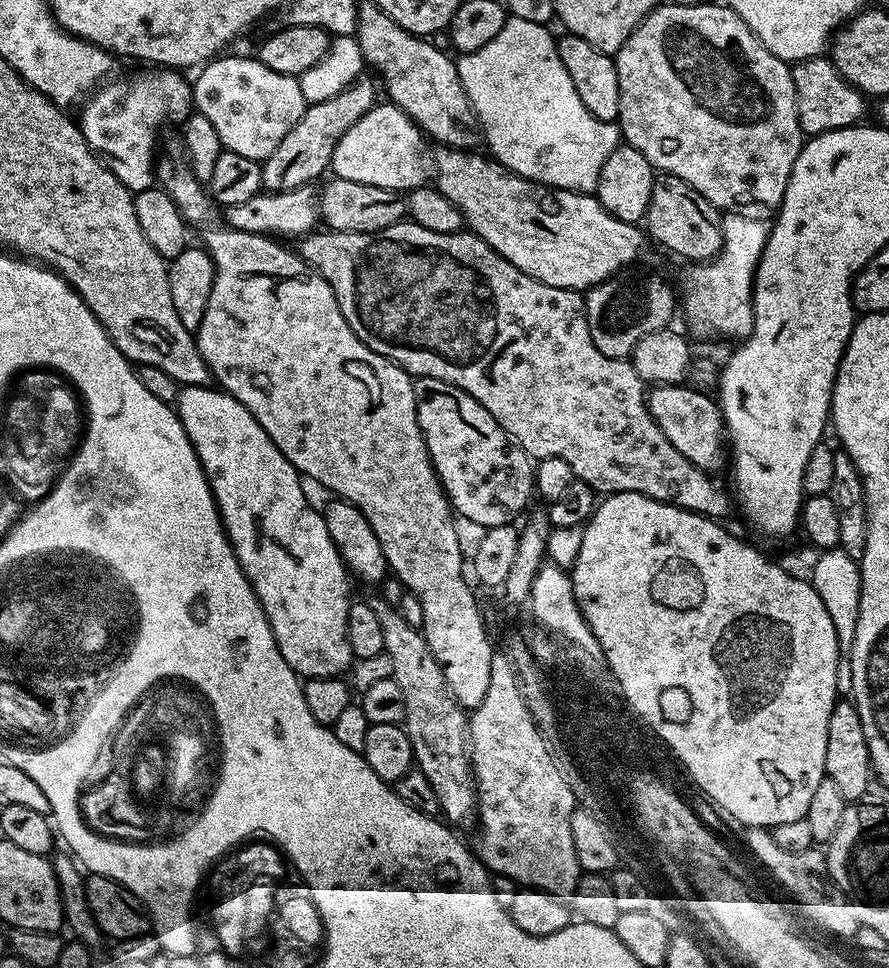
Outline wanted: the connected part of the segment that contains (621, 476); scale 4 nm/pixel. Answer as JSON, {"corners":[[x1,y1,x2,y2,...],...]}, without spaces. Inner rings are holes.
{"corners":[[401,222,390,226,386,230,377,232,334,232,331,230,313,230,306,236,299,237,298,255,300,259,310,265,313,270,328,283,330,290,334,290,334,298,342,310,342,318,354,330,354,334,370,350,382,354,388,360,400,365,409,376,419,378,438,378,474,398,489,414,502,426,508,439,521,448,529,458,539,462,546,458,562,458,562,462,570,462,573,477,586,482,597,494,611,494,613,492,637,492,643,496,654,498,658,502,673,504,691,512,699,512,701,516,709,516,720,522,725,518,733,501,711,480,705,469,694,466,690,458,678,454,674,446,662,434,658,422,648,409,645,381,634,370,631,359,615,360,606,358,598,346,594,346,594,338,590,338,588,315,584,309,585,297,579,291,558,286,546,286,546,282,538,282,530,278,518,266,514,266,502,254,495,252,481,236,473,236,471,231,461,230,454,234,434,234,434,230,426,230,415,222]]}

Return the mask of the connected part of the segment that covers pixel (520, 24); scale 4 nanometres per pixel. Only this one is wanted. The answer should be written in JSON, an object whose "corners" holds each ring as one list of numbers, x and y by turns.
{"corners":[[511,17,482,50,459,57,462,86,480,121,487,151,497,162,550,188,592,194,606,158,622,143,620,129,611,120,594,118,582,106,556,53,557,37,548,31,538,22]]}

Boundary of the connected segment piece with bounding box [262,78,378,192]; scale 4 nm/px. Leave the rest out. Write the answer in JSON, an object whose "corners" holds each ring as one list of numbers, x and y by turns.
{"corners":[[356,78,353,82,334,94,332,98,317,104,308,104,305,107,302,118,286,134,286,138,280,140,278,150,270,154,262,162,262,185,270,192,285,192,295,188,303,188,311,185,325,171,329,171,334,146,342,134,372,109,377,103,376,88,368,80]]}

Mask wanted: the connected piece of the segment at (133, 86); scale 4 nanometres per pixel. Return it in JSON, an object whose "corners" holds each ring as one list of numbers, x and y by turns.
{"corners":[[148,66,143,70,145,72,136,72,121,80,101,83,83,101,78,115,85,142,112,171,114,178,133,194,153,187,156,135,160,127,171,120,182,122,194,108,192,84,184,81,179,71,163,66]]}

